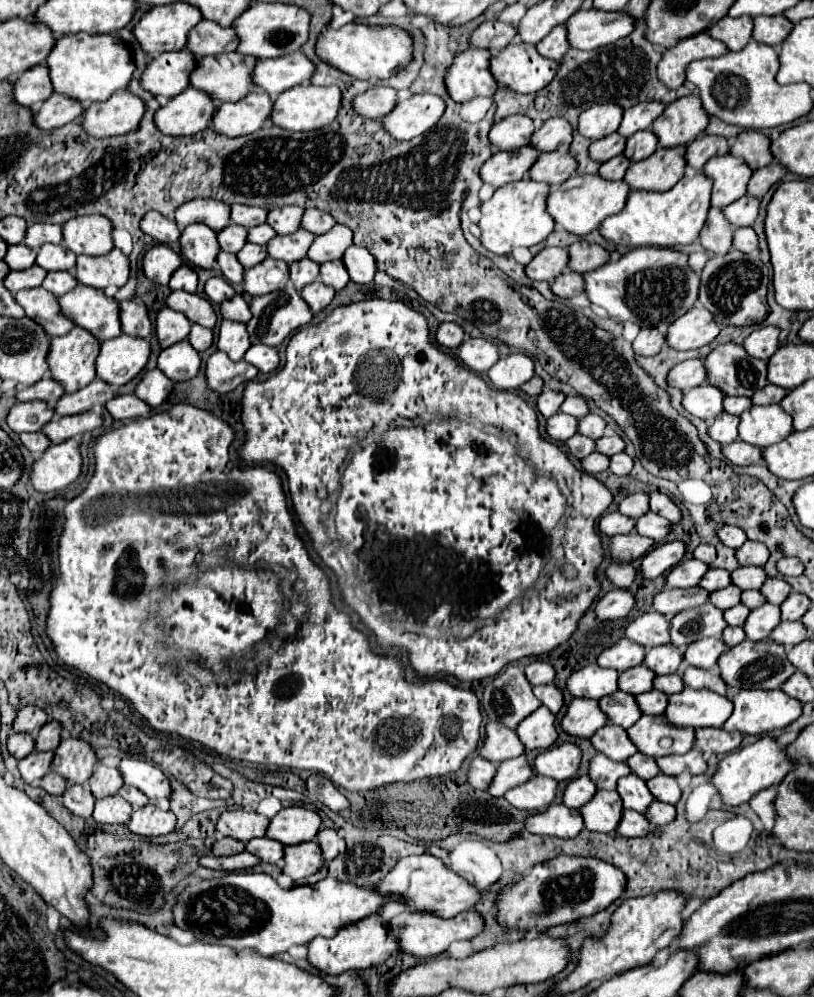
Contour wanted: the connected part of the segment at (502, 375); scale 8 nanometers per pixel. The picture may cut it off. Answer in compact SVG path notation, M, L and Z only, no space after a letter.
M522 352L500 358L488 370L490 382L494 384L494 388L500 388L500 390L516 390L522 384L526 384L532 376L534 376L534 362L530 356Z

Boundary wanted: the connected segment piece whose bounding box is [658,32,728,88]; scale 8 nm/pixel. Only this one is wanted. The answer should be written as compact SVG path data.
M700 32L692 38L684 38L676 46L664 50L664 56L658 66L658 78L668 88L680 88L686 80L686 68L690 66L690 62L702 58L716 58L726 52L728 46L712 38L708 32Z

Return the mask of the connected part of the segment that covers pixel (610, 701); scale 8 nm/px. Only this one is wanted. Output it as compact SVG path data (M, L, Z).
M618 690L616 694L600 698L600 708L604 710L604 714L608 716L608 720L612 724L624 726L626 730L630 726L634 726L638 722L638 718L642 716L642 710L636 702L636 696L626 694L622 690Z

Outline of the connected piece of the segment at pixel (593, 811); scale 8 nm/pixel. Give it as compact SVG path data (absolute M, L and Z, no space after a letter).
M598 790L594 798L580 808L580 814L588 830L610 834L620 826L622 810L622 798L616 790Z

